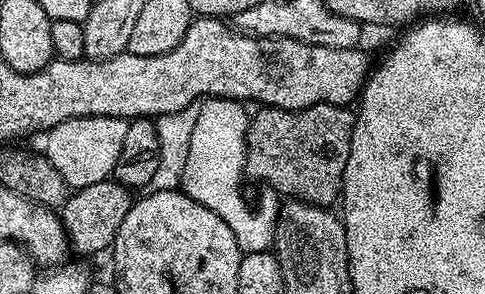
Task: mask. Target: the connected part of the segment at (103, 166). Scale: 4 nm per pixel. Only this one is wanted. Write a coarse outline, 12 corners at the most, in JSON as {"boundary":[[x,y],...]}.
{"boundary":[[75,117],[43,134],[69,190],[112,177],[123,117]]}

